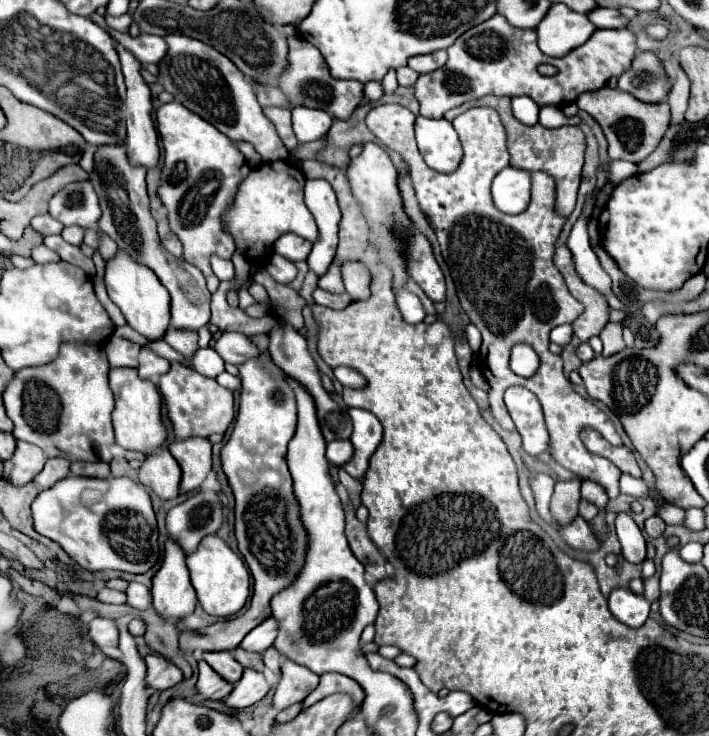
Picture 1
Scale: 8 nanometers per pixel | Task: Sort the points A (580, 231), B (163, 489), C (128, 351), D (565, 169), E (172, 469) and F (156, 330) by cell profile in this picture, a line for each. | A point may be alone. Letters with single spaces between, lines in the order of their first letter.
A
B E
C
D
F

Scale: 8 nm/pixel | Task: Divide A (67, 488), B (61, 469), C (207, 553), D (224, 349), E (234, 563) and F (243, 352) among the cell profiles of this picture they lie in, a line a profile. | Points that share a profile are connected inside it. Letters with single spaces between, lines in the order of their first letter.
A
B
C E
D F

